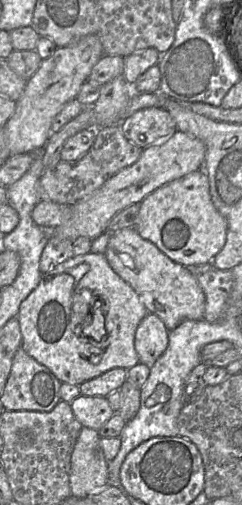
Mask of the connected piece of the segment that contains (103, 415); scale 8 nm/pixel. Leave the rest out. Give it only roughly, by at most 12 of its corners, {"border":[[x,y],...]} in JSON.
{"border":[[107,397],[70,402],[83,427],[99,430],[116,412]]}

